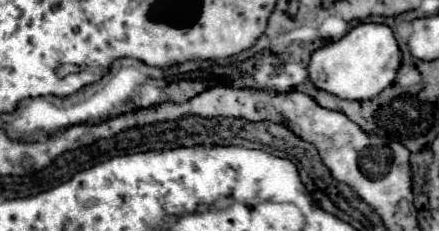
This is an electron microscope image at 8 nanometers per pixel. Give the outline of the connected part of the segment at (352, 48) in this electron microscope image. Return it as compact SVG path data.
M358 24L338 42L318 48L308 64L308 78L324 92L344 100L370 100L390 86L400 68L402 54L392 30L384 24Z

